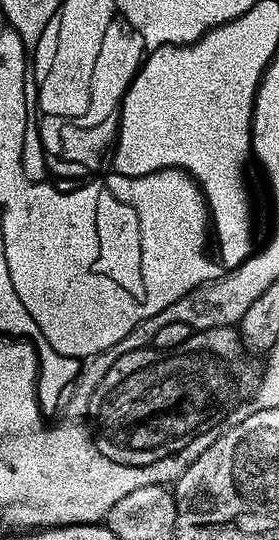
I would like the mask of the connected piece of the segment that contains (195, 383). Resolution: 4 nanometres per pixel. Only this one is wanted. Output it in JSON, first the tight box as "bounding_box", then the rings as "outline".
{"bounding_box":[87,325,261,465],"outline":[[[230,325],[192,332],[189,340],[171,349],[148,347],[121,354],[104,371],[87,405],[97,451],[126,465],[167,460],[193,443],[196,431],[242,401],[250,402],[261,376],[255,361],[243,346],[240,330]]]}

